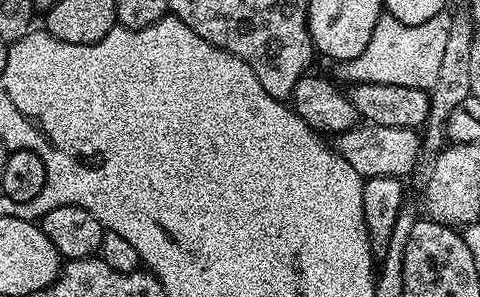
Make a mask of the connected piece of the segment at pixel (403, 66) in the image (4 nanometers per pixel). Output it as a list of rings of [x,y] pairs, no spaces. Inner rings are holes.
[[[383,18],[378,21],[372,30],[372,38],[368,46],[364,46],[364,54],[360,54],[354,60],[347,60],[343,65],[347,81],[353,83],[386,83],[399,84],[400,86],[429,89],[436,82],[436,71],[440,55],[440,28],[438,32],[437,19],[429,20],[426,24],[401,24],[398,20]],[[418,67],[430,68],[428,72],[418,72]]]

